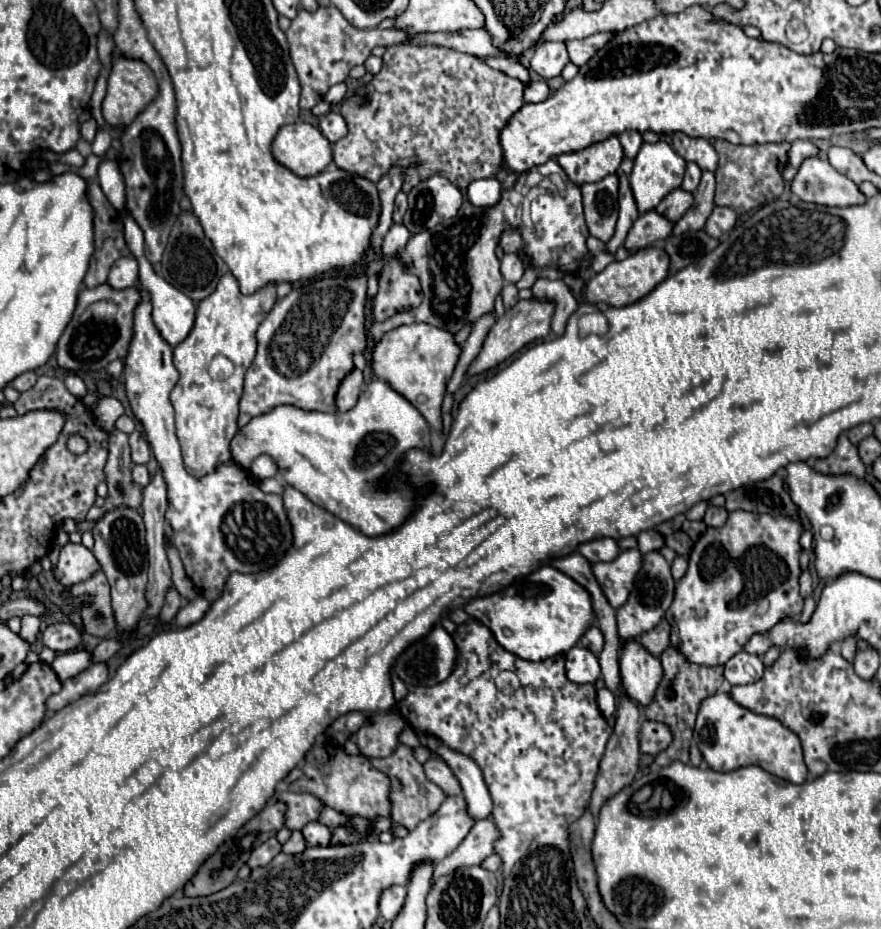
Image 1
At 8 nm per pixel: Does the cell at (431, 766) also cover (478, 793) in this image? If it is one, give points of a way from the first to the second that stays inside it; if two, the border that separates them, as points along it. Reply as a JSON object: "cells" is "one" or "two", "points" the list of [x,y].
{"cells":"two","points":[[443,759],[454,773],[454,776],[456,776],[456,780],[460,783],[461,795]]}

